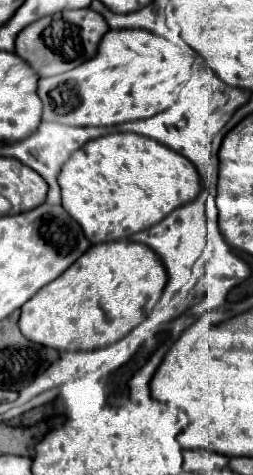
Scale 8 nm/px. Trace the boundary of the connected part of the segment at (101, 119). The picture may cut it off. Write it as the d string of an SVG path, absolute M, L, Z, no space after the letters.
M110 29L100 41L94 59L82 63L80 67L74 67L72 71L54 77L42 77L38 81L38 97L44 103L42 119L76 127L108 127L152 117L168 109L176 101L182 83L186 83L192 77L192 63L194 59L186 55L178 45L146 29Z

